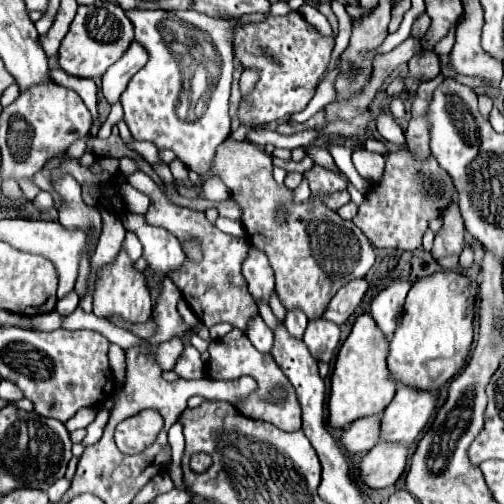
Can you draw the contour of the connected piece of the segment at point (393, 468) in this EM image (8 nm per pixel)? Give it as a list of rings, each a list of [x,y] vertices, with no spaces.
[[[377,442],[361,464],[359,476],[369,488],[387,488],[399,480],[407,464],[407,446],[395,442]]]

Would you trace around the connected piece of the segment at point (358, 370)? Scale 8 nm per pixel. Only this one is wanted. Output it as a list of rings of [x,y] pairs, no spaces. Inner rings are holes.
[[[369,314],[357,316],[349,338],[337,352],[335,368],[331,374],[331,392],[327,400],[331,428],[345,428],[359,418],[381,414],[383,408],[387,408],[387,404],[393,400],[397,384],[387,374],[387,352],[389,344],[383,332],[377,328],[375,320]]]

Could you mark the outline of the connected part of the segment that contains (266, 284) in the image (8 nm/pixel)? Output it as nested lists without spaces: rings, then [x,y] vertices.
[[[249,240],[249,254],[247,260],[243,260],[243,276],[249,284],[249,292],[253,294],[253,298],[263,298],[269,300],[273,288],[275,288],[275,280],[273,280],[273,270],[267,262],[267,256],[263,256],[263,252],[259,252]]]

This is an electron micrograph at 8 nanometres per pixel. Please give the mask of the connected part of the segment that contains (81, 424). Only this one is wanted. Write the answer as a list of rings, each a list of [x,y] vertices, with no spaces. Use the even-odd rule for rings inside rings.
[[[85,406],[73,418],[69,418],[65,422],[65,426],[67,426],[69,432],[73,432],[77,428],[87,428],[95,420],[95,416],[97,416],[97,406]]]

